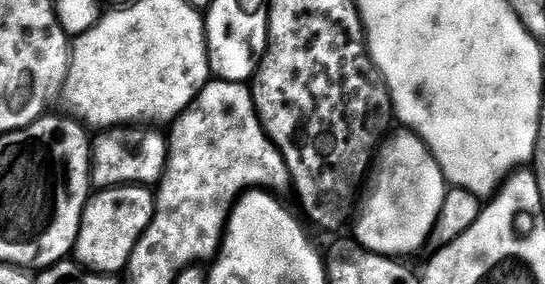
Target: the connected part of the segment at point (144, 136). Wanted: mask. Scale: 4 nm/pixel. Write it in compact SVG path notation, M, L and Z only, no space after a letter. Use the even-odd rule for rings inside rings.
M109 128L91 142L91 182L94 187L157 184L169 159L169 144L157 128Z

